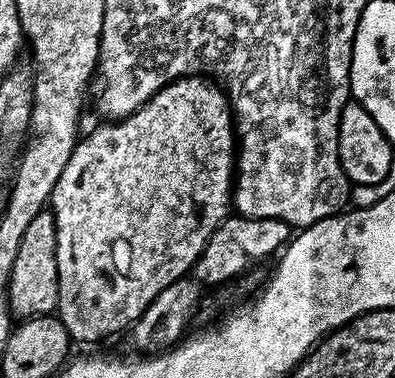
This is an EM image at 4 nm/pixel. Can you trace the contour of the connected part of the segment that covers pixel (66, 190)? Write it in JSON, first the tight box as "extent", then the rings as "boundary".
{"extent":[50,75,238,341],"boundary":[[[200,75],[179,77],[162,87],[142,107],[138,107],[128,117],[100,123],[93,133],[85,132],[77,140],[74,151],[70,155],[70,163],[62,175],[58,175],[58,183],[54,183],[54,191],[50,198],[50,212],[56,216],[56,258],[58,259],[58,303],[56,304],[61,323],[66,327],[69,338],[76,341],[100,341],[111,333],[120,333],[135,325],[146,311],[146,307],[159,293],[166,291],[170,283],[179,277],[189,276],[193,272],[196,260],[202,255],[210,235],[224,222],[230,213],[230,202],[234,192],[234,170],[238,156],[238,134],[234,128],[234,110],[228,100],[227,93],[219,84]]]}

